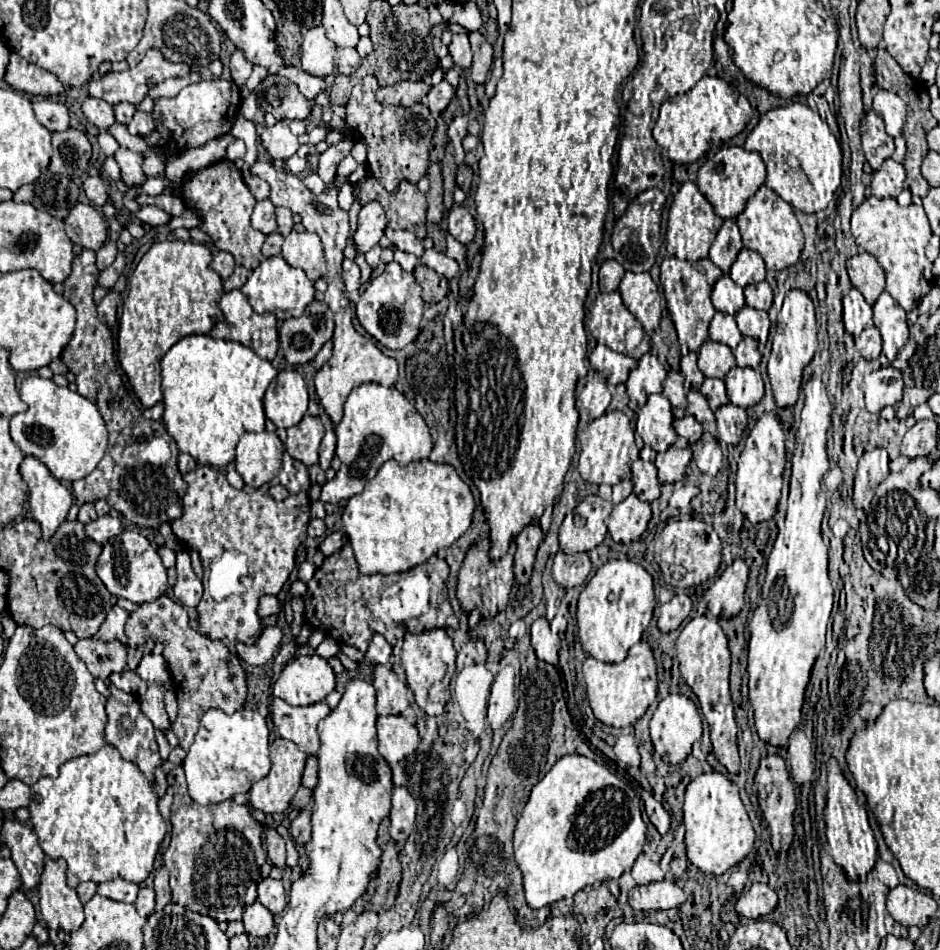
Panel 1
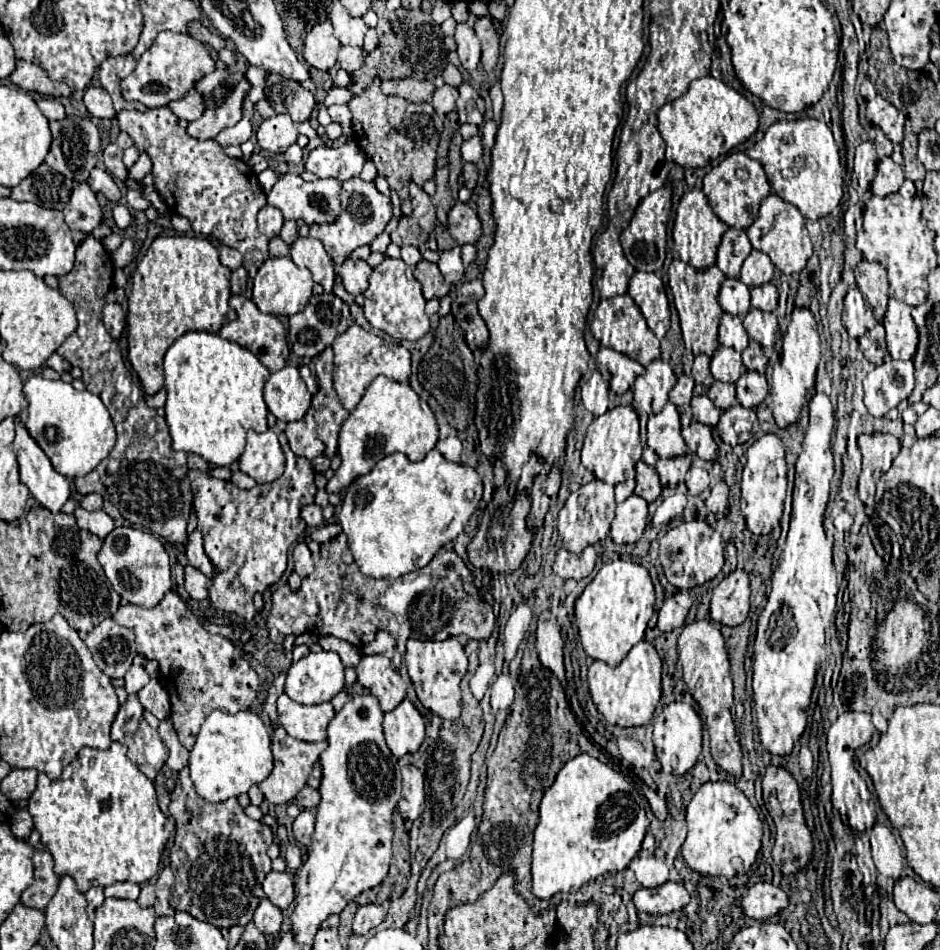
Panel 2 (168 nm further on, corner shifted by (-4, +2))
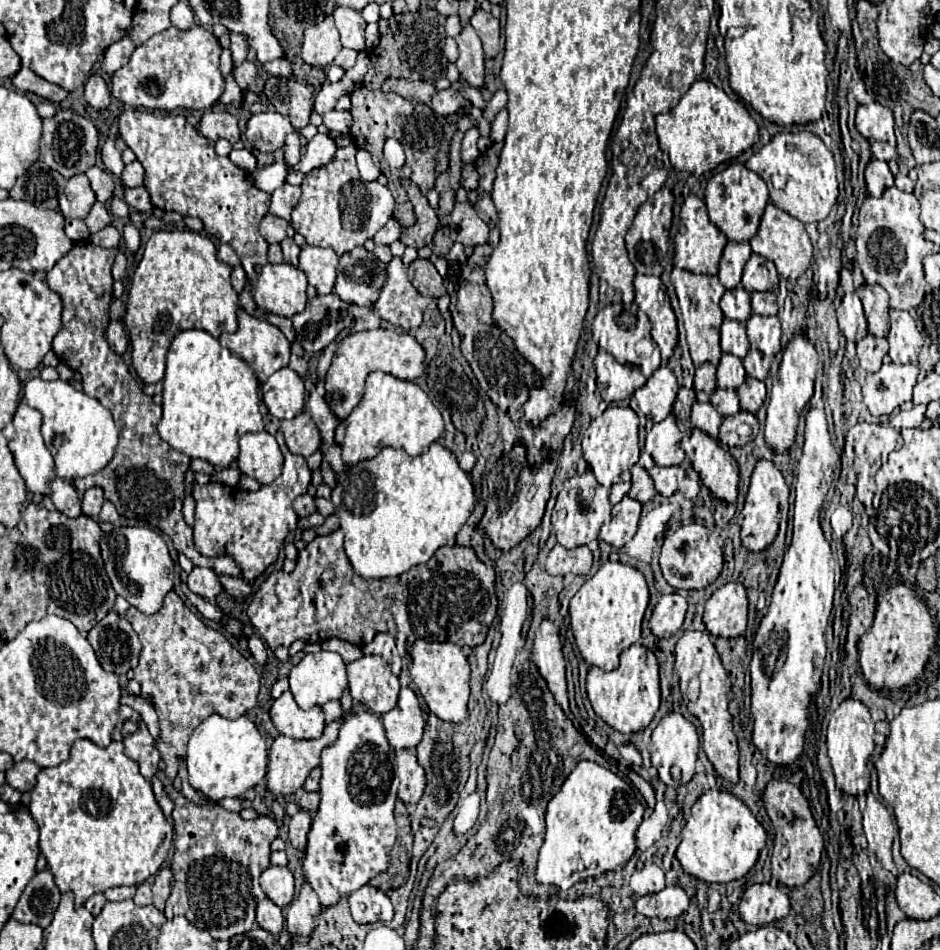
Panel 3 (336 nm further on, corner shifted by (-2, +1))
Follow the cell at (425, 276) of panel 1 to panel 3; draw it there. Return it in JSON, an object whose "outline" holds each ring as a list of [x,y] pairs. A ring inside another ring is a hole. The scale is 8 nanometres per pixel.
{"outline":[[[428,259],[412,261],[408,267],[408,279],[426,297],[438,299],[446,293],[446,285],[444,285],[440,273],[436,271],[436,267]]]}

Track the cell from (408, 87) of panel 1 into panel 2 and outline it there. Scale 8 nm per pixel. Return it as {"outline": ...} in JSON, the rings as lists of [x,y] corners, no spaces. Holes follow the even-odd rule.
{"outline":[[[402,78],[402,80],[386,80],[382,82],[382,92],[388,96],[400,96],[408,102],[420,104],[428,102],[434,94],[434,84],[430,80],[416,80],[416,78]]]}

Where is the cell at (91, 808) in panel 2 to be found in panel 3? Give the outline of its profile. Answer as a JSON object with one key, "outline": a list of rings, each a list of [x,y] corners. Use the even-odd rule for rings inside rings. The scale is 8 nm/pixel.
{"outline":[[[90,739],[74,741],[68,761],[38,773],[38,783],[32,789],[28,807],[40,827],[40,851],[54,875],[54,883],[60,893],[72,891],[78,907],[86,903],[88,895],[92,897],[112,887],[144,883],[158,873],[172,847],[174,829],[156,803],[152,785],[140,775],[138,763],[124,753],[124,745],[118,741],[112,741],[108,747],[98,747]]]}

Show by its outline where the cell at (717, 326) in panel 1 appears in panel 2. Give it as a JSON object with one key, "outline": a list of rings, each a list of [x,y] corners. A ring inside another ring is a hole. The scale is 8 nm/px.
{"outline":[[[724,314],[718,326],[718,340],[722,346],[730,346],[736,352],[742,352],[748,346],[748,334],[742,326],[742,320],[732,314]]]}

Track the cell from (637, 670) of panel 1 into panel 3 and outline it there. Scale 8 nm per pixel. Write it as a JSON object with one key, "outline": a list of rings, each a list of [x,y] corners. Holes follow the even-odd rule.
{"outline":[[[634,643],[620,655],[620,667],[606,673],[592,667],[586,683],[588,699],[596,715],[608,723],[618,733],[644,731],[660,707],[660,681],[658,681],[658,661],[650,649]]]}

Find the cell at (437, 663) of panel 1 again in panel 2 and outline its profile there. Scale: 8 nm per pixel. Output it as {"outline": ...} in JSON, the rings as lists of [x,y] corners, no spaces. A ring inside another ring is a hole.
{"outline":[[[454,636],[442,642],[432,642],[432,640],[422,642],[410,638],[406,650],[406,666],[422,706],[428,708],[432,714],[438,714],[440,718],[456,720],[460,716],[460,680],[468,668],[462,644]]]}

